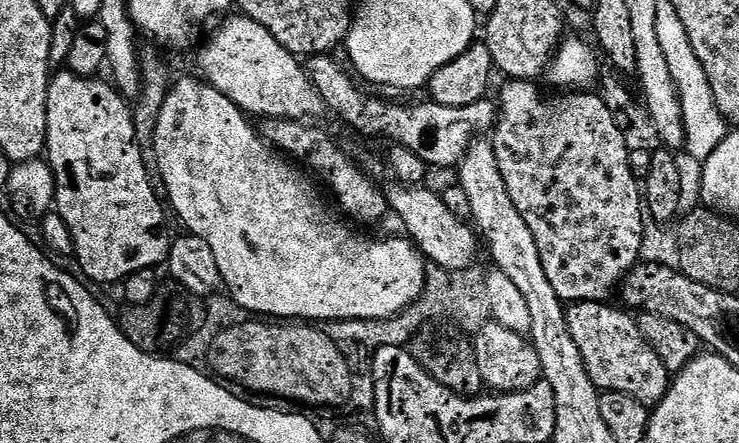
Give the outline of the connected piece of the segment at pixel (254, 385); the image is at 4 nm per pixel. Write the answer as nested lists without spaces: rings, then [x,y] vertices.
[[[252,318],[249,324],[225,327],[213,339],[212,346],[216,350],[215,375],[237,389],[260,391],[264,396],[277,396],[293,405],[297,405],[299,399],[340,403],[348,396],[348,376],[353,371],[342,350],[334,346],[320,326],[308,322],[282,322],[279,328],[260,328],[258,319]]]

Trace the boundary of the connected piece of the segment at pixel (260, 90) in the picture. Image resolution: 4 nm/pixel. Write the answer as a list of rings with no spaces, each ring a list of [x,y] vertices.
[[[243,14],[235,15],[221,19],[216,33],[205,42],[199,75],[252,118],[308,122],[316,118],[312,116],[325,115],[324,100],[298,57],[286,50],[266,26]]]

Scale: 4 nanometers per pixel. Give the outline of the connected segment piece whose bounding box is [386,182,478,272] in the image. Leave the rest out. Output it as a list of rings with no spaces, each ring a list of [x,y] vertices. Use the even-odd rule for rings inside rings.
[[[396,182],[393,185],[393,188],[387,189],[386,192],[388,207],[393,213],[396,211],[397,218],[404,223],[404,228],[408,231],[405,232],[407,239],[419,248],[420,255],[424,257],[425,261],[442,266],[451,272],[469,267],[475,261],[472,259],[476,256],[476,240],[478,241],[473,225],[452,213],[450,206],[446,206],[443,195],[439,191],[431,192],[428,186],[409,186],[403,182]]]

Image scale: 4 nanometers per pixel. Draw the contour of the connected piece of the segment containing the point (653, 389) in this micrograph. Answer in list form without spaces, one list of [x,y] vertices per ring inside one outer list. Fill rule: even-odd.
[[[577,300],[567,305],[570,334],[574,334],[578,354],[582,354],[586,374],[601,393],[630,394],[638,402],[655,406],[668,393],[670,373],[662,366],[662,358],[654,354],[654,346],[642,338],[639,323],[633,317],[631,320],[627,311],[619,312],[610,305],[598,300]]]

